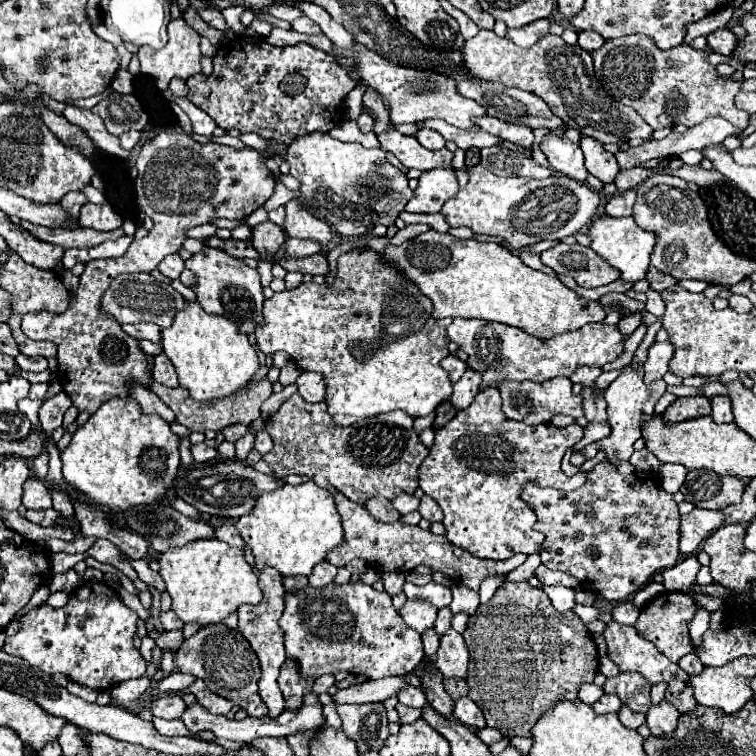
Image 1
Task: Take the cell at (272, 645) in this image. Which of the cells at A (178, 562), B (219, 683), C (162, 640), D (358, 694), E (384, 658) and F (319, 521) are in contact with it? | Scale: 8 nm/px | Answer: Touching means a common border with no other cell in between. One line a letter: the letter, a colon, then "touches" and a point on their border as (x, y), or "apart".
A: touches (262, 595)
B: touches (259, 667)
C: apart
D: apart
E: touches (281, 626)
F: touches (272, 570)

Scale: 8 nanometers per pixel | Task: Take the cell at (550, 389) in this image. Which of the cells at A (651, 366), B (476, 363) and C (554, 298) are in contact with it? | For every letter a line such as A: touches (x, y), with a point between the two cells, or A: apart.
A: apart
B: touches (532, 381)
C: apart

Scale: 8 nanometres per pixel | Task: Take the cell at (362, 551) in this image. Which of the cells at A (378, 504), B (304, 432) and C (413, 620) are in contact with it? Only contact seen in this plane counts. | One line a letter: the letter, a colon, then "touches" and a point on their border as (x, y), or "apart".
A: touches (376, 519)
B: touches (347, 497)
C: apart

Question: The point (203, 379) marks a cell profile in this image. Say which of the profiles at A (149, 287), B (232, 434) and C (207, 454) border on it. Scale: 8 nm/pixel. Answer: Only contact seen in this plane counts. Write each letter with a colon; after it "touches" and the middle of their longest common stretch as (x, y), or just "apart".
A: touches (175, 316)
B: apart
C: apart

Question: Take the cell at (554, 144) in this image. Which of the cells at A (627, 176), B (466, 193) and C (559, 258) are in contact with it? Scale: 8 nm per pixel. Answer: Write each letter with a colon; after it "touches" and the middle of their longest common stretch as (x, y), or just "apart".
A: apart
B: touches (570, 177)
C: apart

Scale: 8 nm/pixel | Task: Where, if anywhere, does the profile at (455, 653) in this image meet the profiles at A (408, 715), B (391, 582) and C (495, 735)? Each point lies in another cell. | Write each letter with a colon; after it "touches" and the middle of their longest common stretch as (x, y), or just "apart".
A: apart
B: apart
C: apart

